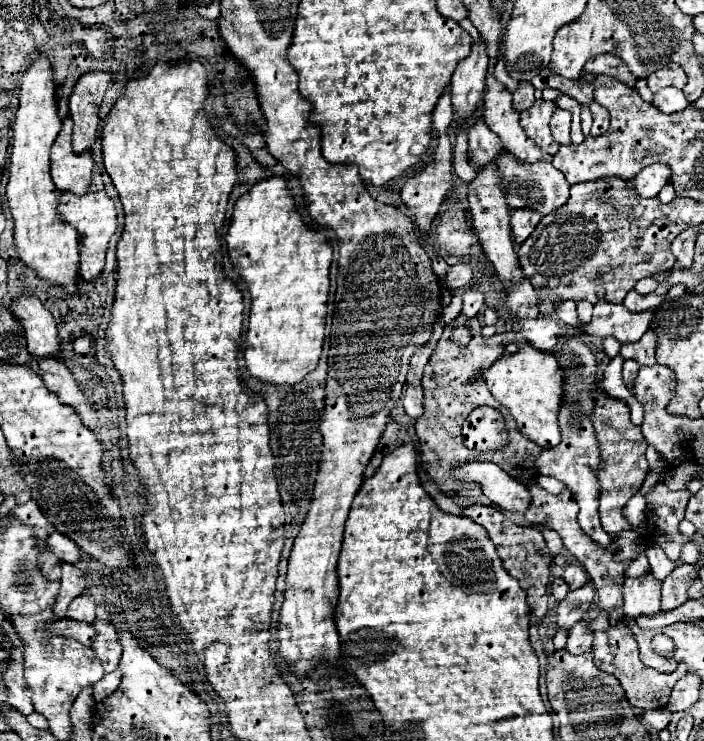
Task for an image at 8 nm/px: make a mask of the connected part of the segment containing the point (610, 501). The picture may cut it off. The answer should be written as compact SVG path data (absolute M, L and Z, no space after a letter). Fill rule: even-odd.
M602 389L594 393L594 411L590 415L593 423L600 451L602 451L602 463L600 463L600 483L602 483L602 495L600 495L600 519L604 531L608 535L616 537L620 531L630 529L630 523L624 519L622 509L626 501L642 487L646 475L648 475L648 461L646 461L646 443L640 433L640 427L630 421L630 409L624 401L608 397Z

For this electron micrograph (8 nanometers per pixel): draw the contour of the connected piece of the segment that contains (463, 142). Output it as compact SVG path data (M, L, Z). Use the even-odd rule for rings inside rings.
M456 131L456 139L454 139L454 171L456 175L468 185L476 179L476 171L470 167L468 157L466 157L466 147L468 145L468 131Z

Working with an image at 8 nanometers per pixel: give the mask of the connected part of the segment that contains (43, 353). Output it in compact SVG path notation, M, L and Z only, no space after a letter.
M22 295L12 301L12 311L20 315L20 323L24 323L28 351L32 357L58 357L62 351L62 341L56 331L56 321L52 313L32 295Z

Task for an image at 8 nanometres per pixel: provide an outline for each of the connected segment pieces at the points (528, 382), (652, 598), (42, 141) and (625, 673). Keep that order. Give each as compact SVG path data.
M526 345L512 355L500 357L482 373L482 379L486 381L490 393L500 401L500 405L508 407L524 437L544 449L555 447L561 442L558 411L562 403L560 399L564 395L564 373L554 353L544 353L532 345Z
M652 573L638 577L627 578L624 581L624 613L626 617L638 615L654 615L661 611L661 581Z
M38 57L26 69L22 77L18 103L20 105L16 111L14 143L10 155L10 177L6 185L8 207L14 219L16 251L20 259L38 273L38 277L62 285L68 293L74 293L80 247L78 233L56 211L60 203L60 191L56 191L50 179L50 147L62 129L62 119L58 117L56 85L52 63L48 57Z
M608 621L608 631L593 631L593 635L596 635L596 641L593 641L592 655L594 655L594 663L602 669L602 671L608 671L612 675L618 677L620 685L624 687L626 691L626 697L628 701L634 705L634 707L640 707L644 711L648 709L660 709L668 703L668 697L670 697L670 691L674 687L674 683L686 675L688 666L685 663L679 663L678 669L674 673L658 673L654 669L648 669L644 667L636 655L638 655L638 643L630 631L628 625L624 625L624 621L618 621L616 625L610 625Z

